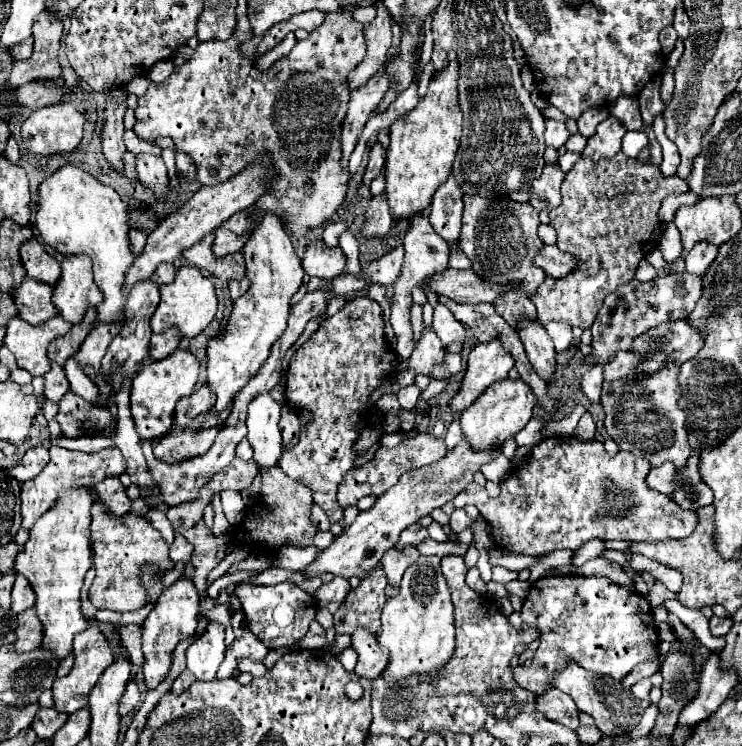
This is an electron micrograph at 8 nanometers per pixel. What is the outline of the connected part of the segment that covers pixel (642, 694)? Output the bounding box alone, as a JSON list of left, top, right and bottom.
[631,678,651,700]

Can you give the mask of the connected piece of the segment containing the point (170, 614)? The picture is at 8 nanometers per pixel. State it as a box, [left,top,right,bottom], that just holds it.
[141,578,199,688]

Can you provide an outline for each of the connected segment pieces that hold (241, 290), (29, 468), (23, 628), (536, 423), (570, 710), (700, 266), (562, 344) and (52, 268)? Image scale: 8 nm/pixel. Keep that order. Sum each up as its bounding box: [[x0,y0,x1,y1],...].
[[229,278,249,300],[11,446,49,482],[15,608,41,654],[515,416,545,446],[535,688,579,730],[685,242,717,276],[545,322,573,352],[19,240,61,286]]

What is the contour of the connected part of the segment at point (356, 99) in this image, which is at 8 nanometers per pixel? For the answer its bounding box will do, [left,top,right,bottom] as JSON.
[341,68,389,166]

